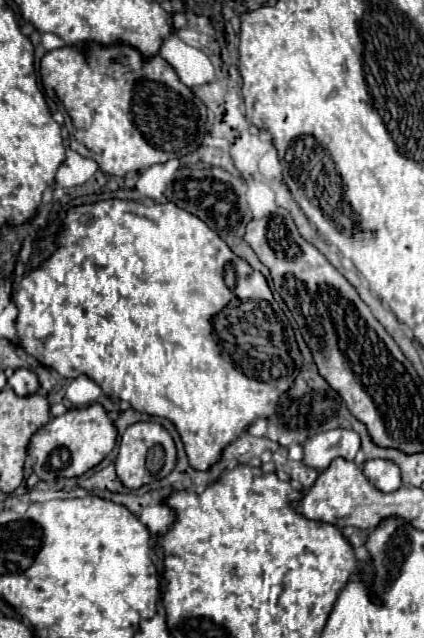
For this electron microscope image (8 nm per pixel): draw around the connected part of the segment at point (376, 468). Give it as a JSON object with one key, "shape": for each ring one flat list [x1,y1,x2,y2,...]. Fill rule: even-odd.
{"shape":[[371,459,363,465,363,473,383,493,391,493,401,487,401,473,393,461]]}

